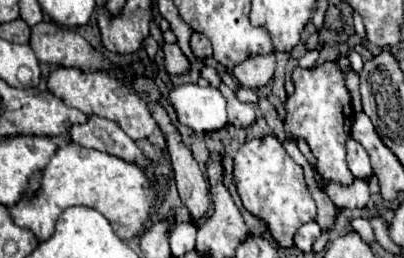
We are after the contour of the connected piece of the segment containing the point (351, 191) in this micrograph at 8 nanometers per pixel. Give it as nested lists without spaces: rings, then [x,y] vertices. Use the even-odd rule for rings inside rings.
[[[357,178],[353,182],[353,186],[339,186],[339,184],[329,182],[329,184],[325,184],[325,192],[333,200],[335,206],[350,209],[365,208],[367,200],[371,197],[368,183]]]

